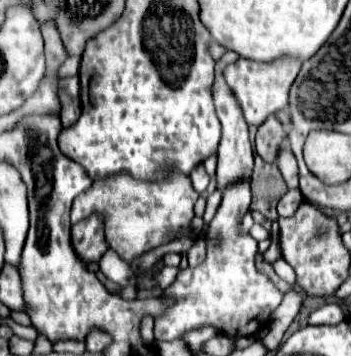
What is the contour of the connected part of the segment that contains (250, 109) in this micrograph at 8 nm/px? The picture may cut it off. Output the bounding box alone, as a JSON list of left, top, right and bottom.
[224,58,302,126]

